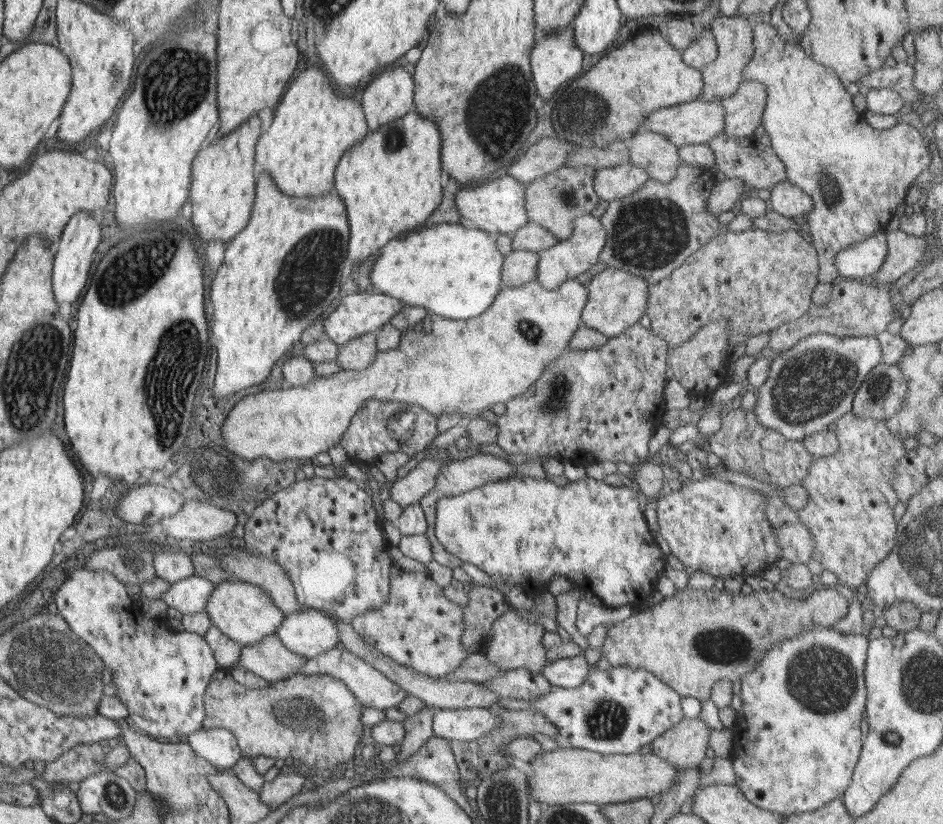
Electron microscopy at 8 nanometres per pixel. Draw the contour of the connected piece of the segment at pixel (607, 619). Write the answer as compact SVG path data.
M583 593L577 608L576 626L582 636L589 636L596 626L602 624L616 624L629 618L633 613L632 605L620 607L607 607L603 604L596 605L587 602Z

